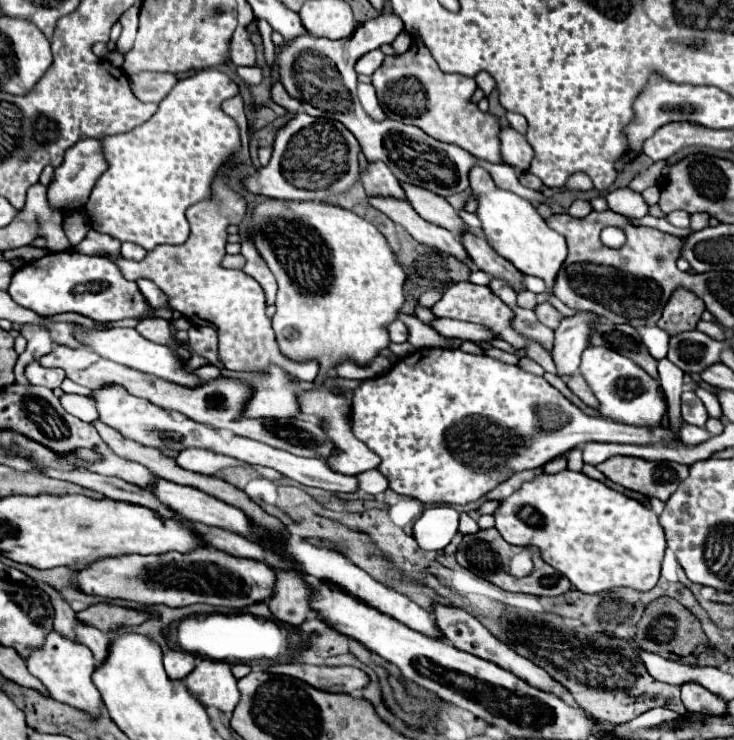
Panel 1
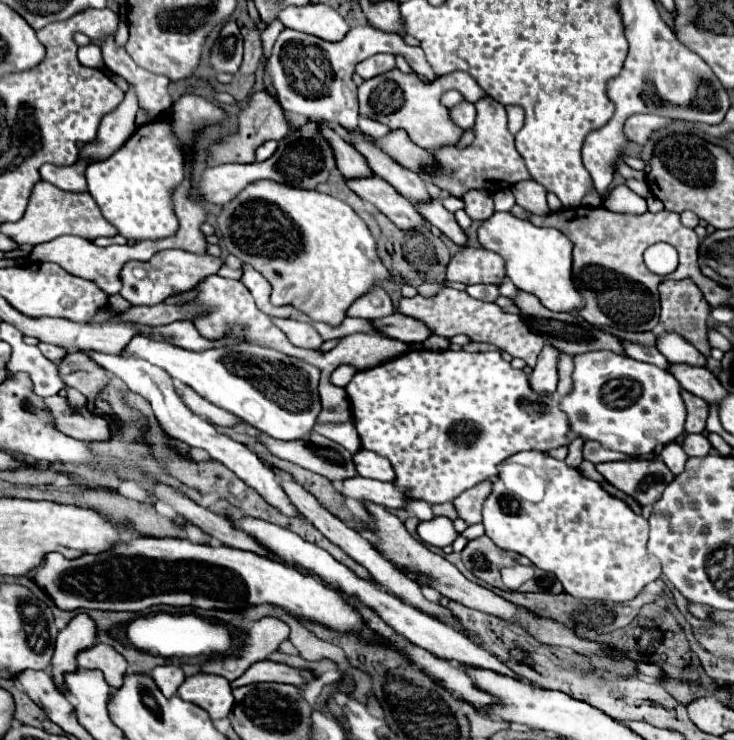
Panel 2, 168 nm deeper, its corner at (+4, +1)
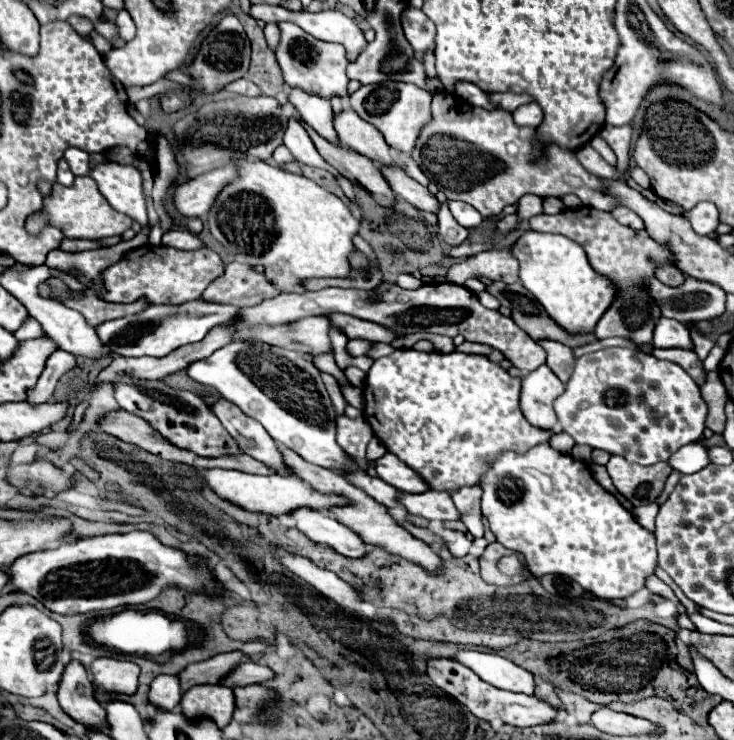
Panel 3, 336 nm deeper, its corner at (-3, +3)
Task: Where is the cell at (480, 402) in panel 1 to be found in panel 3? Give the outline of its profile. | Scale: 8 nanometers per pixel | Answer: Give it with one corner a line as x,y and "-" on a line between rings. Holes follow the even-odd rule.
394,350
390,356
378,358
374,360
368,376
366,376
366,384
364,384
364,418
368,420
368,424
374,430
374,436
386,446
388,452
396,454
402,462
406,462
410,468
414,468
434,490
446,490
446,492
454,492
460,486
474,486
480,476
486,472
488,464
494,460
496,454
504,452
504,450
528,450
540,442
548,442
552,438
552,432
542,432
540,428
534,428
532,424
526,422
526,418
520,412
520,378
510,376
504,368
500,368
496,362
486,360
486,356
478,356
478,354
460,354
460,352
450,352
450,354
440,354
440,352
418,352
418,350

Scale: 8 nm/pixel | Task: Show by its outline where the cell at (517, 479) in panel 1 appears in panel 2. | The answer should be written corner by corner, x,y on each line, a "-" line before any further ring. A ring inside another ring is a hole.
485,480
479,486
473,486
465,490
459,498
455,498
453,504
459,512
459,518
463,518
467,524
481,522
481,508
483,508
483,502
487,500
487,494
491,494
491,486
493,484

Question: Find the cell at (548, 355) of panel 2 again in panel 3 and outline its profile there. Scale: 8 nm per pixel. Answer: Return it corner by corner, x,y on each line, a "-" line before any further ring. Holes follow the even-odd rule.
542,364
534,372
522,378
520,392
520,410
526,420
542,430
558,430
558,420
552,408
552,402
558,394
564,392
564,384
554,376
554,372

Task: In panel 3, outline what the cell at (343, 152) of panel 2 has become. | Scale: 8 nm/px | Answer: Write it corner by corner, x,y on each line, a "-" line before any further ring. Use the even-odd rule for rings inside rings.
290,88
288,102
296,108
302,120
306,120
320,136
338,144
338,134
332,126
332,106
330,100
302,92
302,88

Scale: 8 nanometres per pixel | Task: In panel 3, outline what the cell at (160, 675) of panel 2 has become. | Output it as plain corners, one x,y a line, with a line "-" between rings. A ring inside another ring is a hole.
160,674
158,678
154,678
154,682
150,684
150,694
148,694
148,702
158,708
158,710
176,710
176,706
180,704
182,692
180,692
180,684
176,676
166,676

